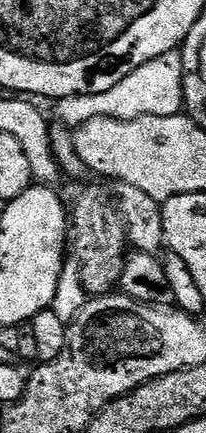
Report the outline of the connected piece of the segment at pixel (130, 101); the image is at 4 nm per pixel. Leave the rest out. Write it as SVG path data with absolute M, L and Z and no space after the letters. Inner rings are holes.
M179 51L167 52L142 66L138 66L118 86L106 90L102 94L90 94L89 96L71 96L68 100L59 101L60 116L71 126L79 126L88 120L99 116L114 118L115 120L133 120L143 116L178 116L185 107L184 102L184 57Z

